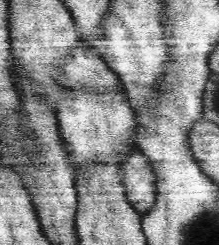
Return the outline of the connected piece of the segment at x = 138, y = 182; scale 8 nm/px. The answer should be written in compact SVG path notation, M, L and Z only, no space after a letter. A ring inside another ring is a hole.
M140 150L132 156L128 156L125 163L124 186L126 197L134 210L139 213L148 213L153 209L157 198L157 170L148 158Z

